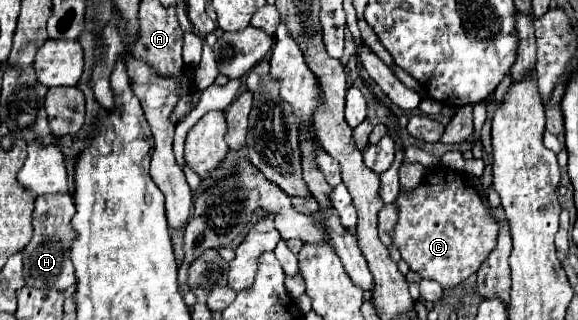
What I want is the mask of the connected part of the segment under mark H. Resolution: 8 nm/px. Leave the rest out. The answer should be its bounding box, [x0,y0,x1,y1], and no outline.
[23,194,75,290]

